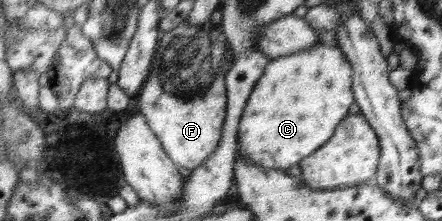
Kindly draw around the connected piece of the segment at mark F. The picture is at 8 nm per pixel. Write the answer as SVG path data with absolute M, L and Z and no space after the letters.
M186 19L176 28L162 32L159 43L150 64L151 69L147 81L139 92L138 102L140 112L147 117L155 135L162 141L163 148L168 157L176 165L185 169L196 169L208 160L217 150L222 139L223 124L226 122L226 88L224 88L225 75L222 69L222 46L218 41L219 31L214 29L209 21L200 28L186 26Z

